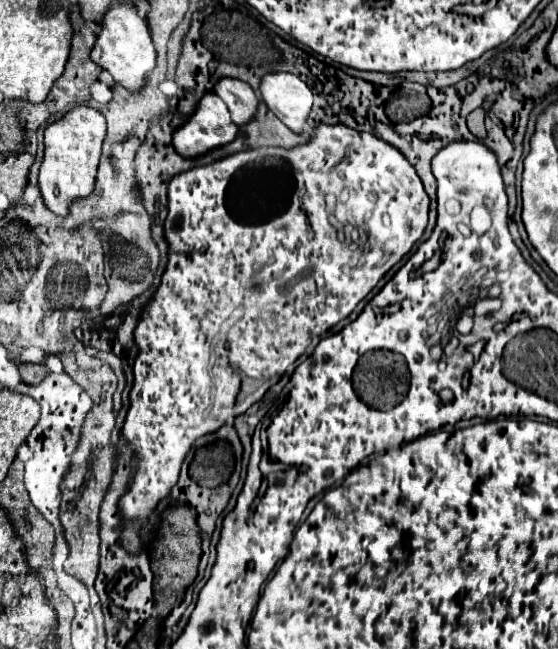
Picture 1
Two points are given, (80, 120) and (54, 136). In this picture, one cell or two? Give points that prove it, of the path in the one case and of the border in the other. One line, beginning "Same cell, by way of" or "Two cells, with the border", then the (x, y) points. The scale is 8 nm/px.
Same cell, by way of (68, 129)

